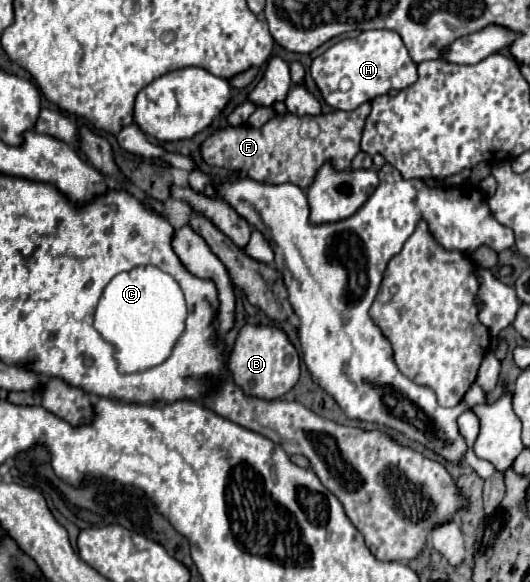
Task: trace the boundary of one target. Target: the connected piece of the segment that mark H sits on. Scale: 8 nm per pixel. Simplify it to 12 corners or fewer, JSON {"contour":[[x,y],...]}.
{"contour":[[362,31],[312,61],[324,101],[352,111],[418,79],[400,35]]}

